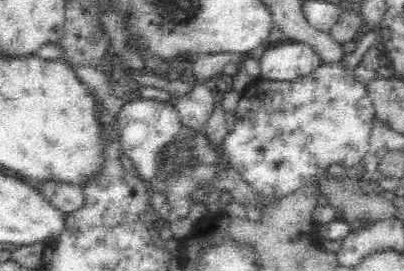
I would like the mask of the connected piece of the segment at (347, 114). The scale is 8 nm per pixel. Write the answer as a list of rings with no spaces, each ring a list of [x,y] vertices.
[[[371,30],[346,48],[337,61],[323,63],[308,75],[288,81],[273,81],[258,78],[249,83],[239,99],[236,122],[225,136],[225,155],[231,165],[241,173],[251,190],[268,198],[280,197],[314,182],[327,173],[331,164],[345,168],[359,167],[368,149],[368,138],[375,116],[366,84],[357,81],[353,69],[361,57],[377,42],[379,31]]]

